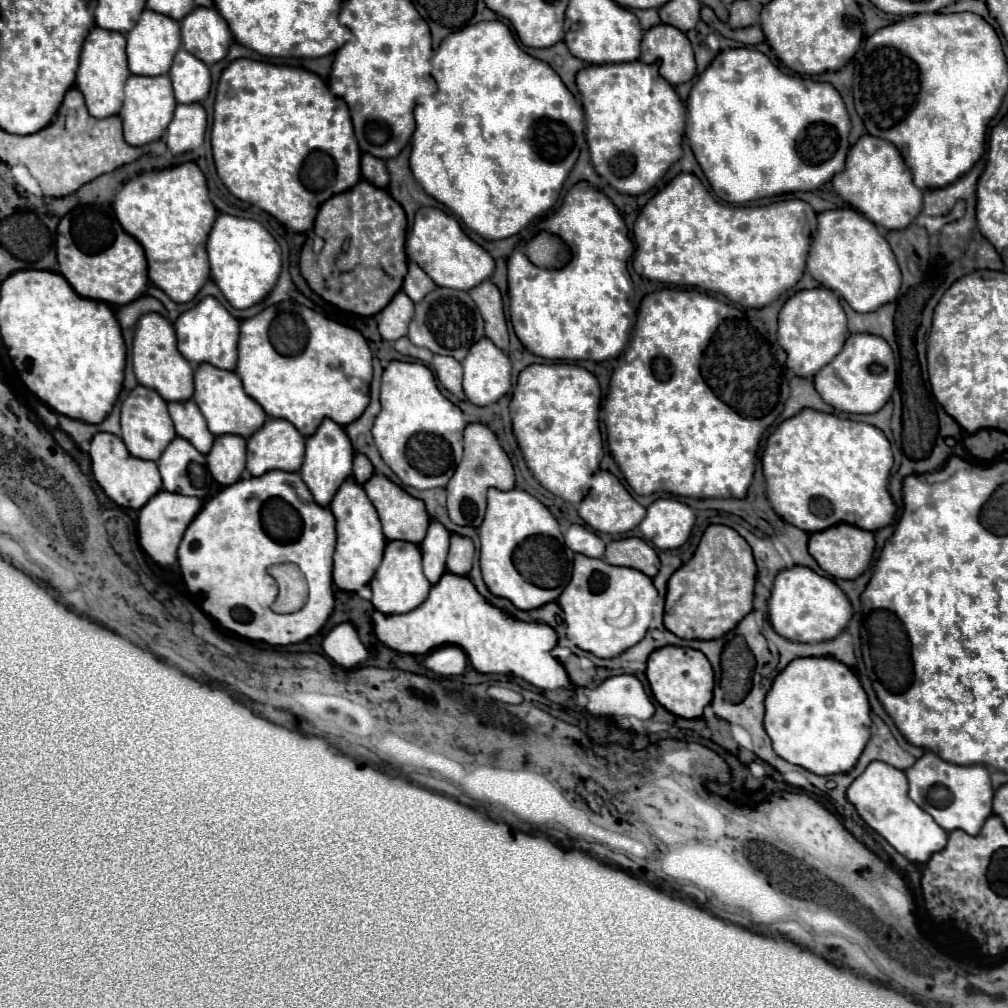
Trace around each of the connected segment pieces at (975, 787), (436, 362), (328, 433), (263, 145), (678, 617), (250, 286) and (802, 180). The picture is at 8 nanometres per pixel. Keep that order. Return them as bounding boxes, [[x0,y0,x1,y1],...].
[[905,751,993,835],[433,355,463,399],[301,419,353,507],[211,59,361,231],[665,525,755,639],[207,213,281,309],[685,47,851,203]]

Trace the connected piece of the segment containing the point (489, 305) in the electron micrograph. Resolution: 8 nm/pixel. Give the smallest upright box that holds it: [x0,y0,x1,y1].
[469,279,509,351]

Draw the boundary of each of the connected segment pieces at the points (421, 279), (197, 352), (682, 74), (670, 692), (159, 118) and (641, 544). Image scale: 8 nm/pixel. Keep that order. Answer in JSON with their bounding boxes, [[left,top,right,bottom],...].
[[403,261,437,303],[173,295,239,369],[641,23,695,85],[647,647,713,719],[119,75,177,145],[603,537,659,577]]

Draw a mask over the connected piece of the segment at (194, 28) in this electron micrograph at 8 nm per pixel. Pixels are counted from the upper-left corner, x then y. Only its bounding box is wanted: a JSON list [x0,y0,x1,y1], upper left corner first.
[181,7,233,65]

